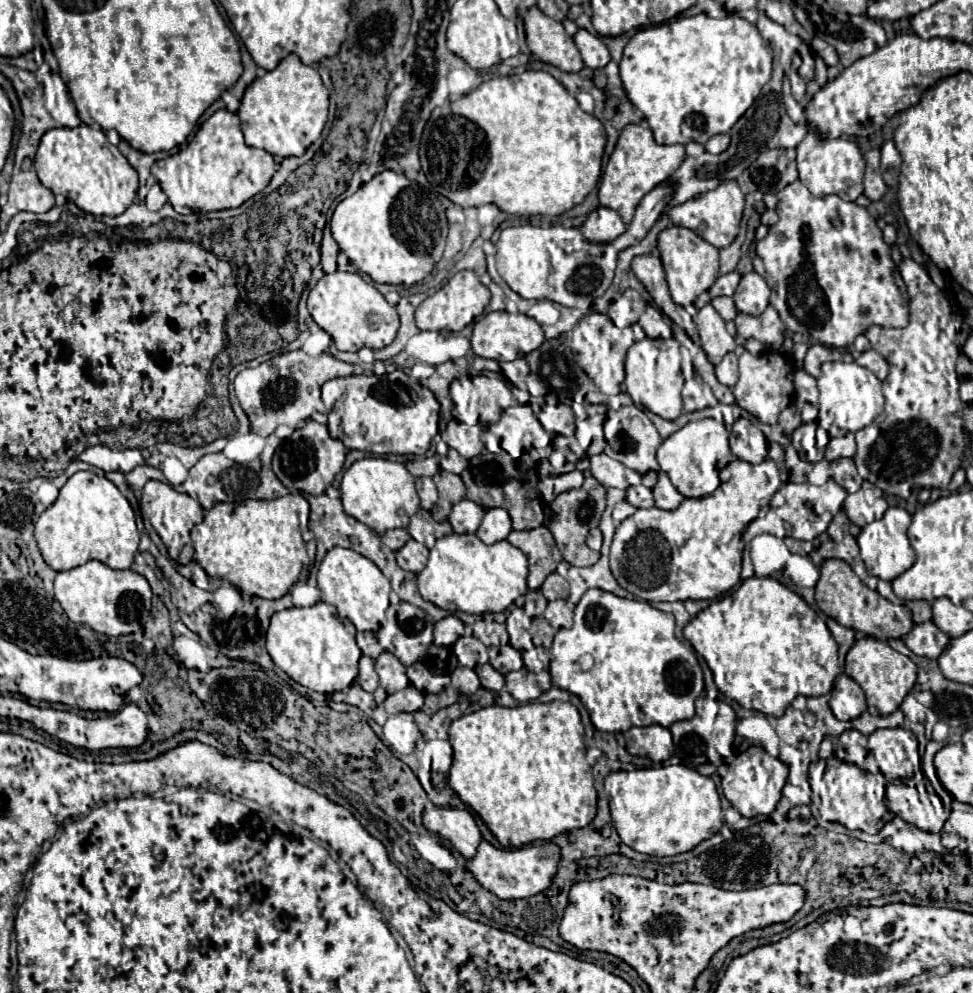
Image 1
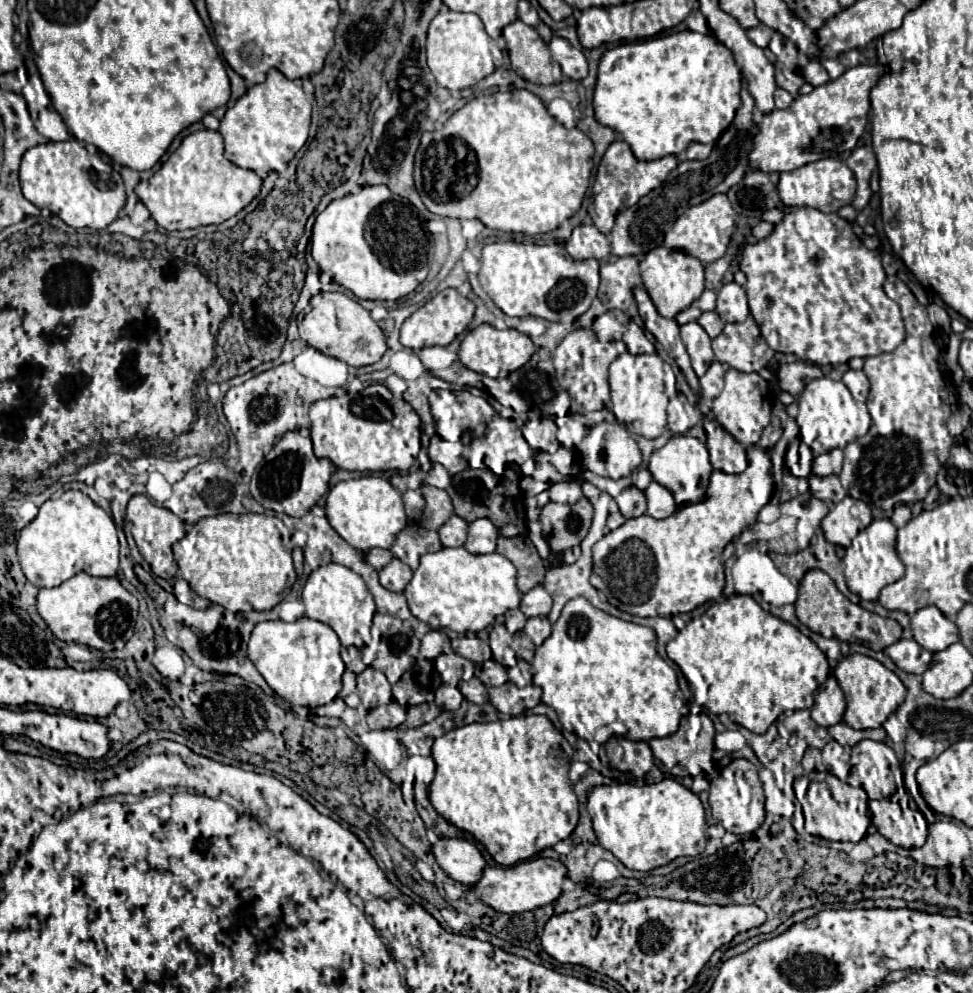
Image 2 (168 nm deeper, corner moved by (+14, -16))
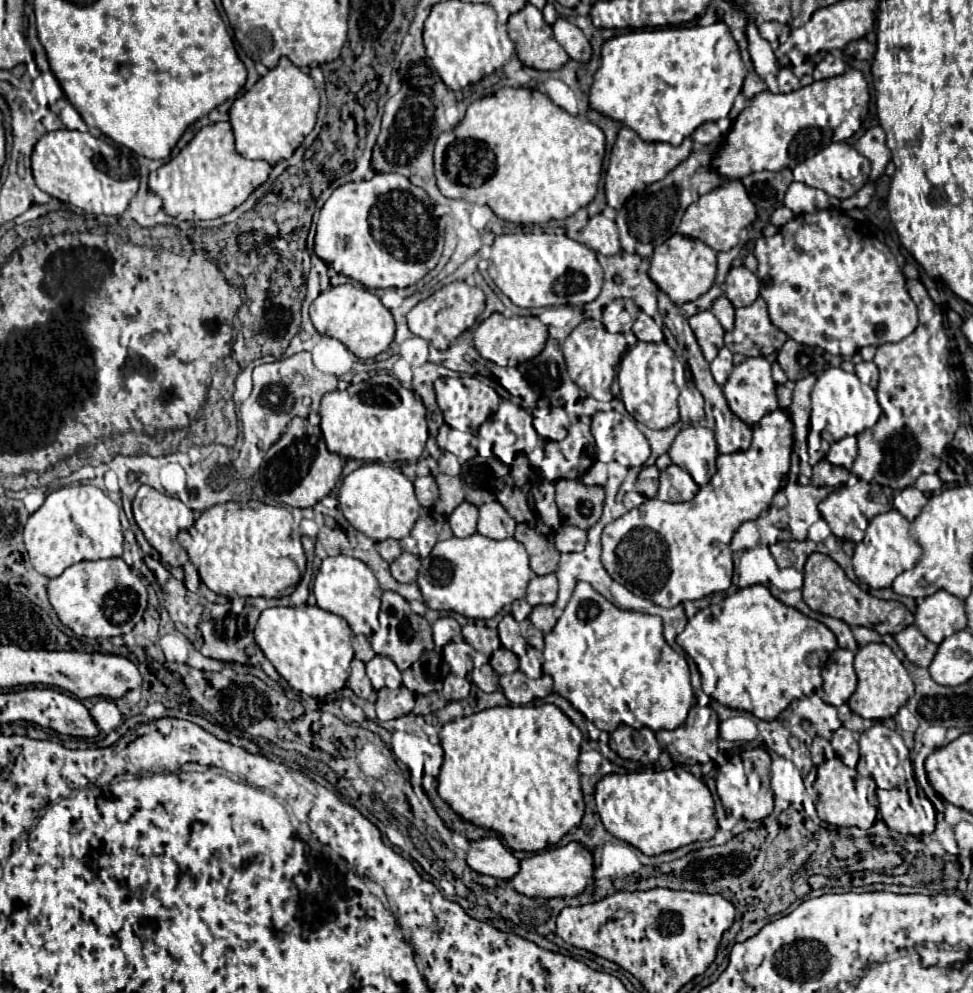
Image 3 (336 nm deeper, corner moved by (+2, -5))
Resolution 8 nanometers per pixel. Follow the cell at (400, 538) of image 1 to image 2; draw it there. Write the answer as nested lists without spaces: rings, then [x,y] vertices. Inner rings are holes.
[[[373,548],[373,550],[369,550],[369,552],[365,554],[365,558],[367,558],[367,562],[369,562],[373,568],[381,570],[383,566],[389,564],[389,560],[393,560],[393,554],[391,554],[389,550],[383,550],[383,548]]]

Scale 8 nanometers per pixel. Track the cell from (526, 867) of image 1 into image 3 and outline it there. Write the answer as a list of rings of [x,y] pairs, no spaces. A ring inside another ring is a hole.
[[[571,841],[565,847],[547,849],[547,851],[541,851],[523,859],[519,873],[511,879],[511,885],[527,897],[547,897],[547,899],[567,897],[567,895],[573,897],[573,895],[579,895],[587,887],[593,873],[595,873],[593,855],[581,843]]]

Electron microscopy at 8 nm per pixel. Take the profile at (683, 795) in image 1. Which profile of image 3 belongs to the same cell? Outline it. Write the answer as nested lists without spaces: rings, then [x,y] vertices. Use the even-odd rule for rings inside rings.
[[[681,767],[667,771],[646,768],[640,772],[605,775],[597,783],[595,801],[605,829],[645,855],[661,855],[695,841],[707,841],[717,833],[709,787]]]

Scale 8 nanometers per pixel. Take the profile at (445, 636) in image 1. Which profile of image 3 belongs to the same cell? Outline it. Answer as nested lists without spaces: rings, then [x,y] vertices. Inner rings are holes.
[[[439,617],[433,623],[433,641],[435,649],[441,649],[449,641],[455,641],[461,637],[461,625],[453,617]]]

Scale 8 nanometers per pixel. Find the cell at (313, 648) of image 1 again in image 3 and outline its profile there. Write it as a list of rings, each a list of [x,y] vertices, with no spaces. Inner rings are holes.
[[[317,605],[265,609],[255,627],[255,641],[277,673],[299,693],[323,699],[345,687],[349,663],[353,659],[351,629],[339,615],[327,613]]]

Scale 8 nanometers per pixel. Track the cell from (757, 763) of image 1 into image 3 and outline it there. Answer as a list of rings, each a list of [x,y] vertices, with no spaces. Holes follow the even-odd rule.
[[[765,749],[745,750],[731,756],[717,771],[717,793],[723,809],[735,819],[761,821],[773,811],[773,791],[770,787],[771,757]]]

